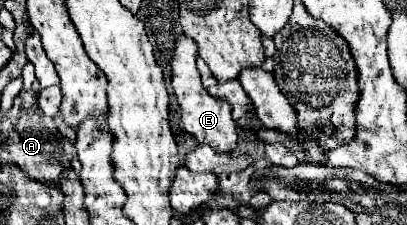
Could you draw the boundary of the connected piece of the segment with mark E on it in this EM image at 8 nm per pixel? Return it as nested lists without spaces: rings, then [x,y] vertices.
[[[181,35],[175,43],[175,55],[171,61],[171,85],[173,85],[173,91],[181,105],[183,127],[199,143],[207,143],[219,153],[233,151],[235,141],[237,141],[237,129],[235,129],[235,121],[231,117],[231,107],[223,99],[213,99],[207,93],[207,89],[201,83],[195,59],[197,59],[197,43],[193,43],[193,39],[189,39],[187,35]]]

